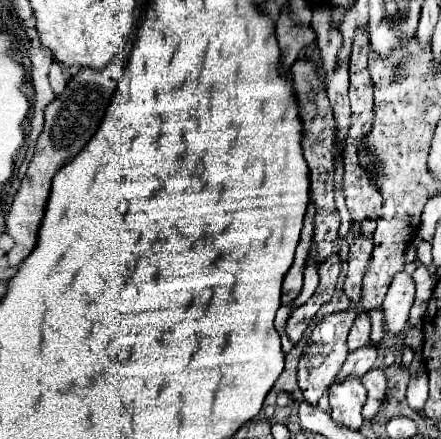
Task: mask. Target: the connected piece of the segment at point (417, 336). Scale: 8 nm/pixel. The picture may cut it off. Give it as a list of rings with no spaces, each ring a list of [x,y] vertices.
[[[421,325],[411,327],[411,333],[405,337],[405,343],[407,343],[407,345],[411,345],[411,349],[413,349],[413,351],[421,349],[421,345],[423,345],[423,329],[421,329]]]

